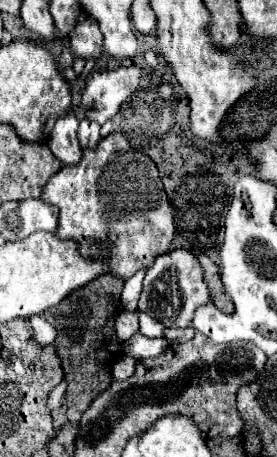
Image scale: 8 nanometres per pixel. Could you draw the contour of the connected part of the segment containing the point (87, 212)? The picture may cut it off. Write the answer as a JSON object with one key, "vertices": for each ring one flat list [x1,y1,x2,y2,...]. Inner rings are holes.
{"vertices":[[120,132,108,134,106,138,100,140,96,148,84,148,80,164,62,166,56,172,56,176,52,176,48,184,44,184,42,200,46,204,54,204,60,208,56,236,62,240,76,240,80,254,84,254,84,258,98,258,102,252,110,250,108,256,110,274,114,274,122,282,132,278,138,270,150,268,156,256,170,250,170,244,176,234,172,206,168,204,166,192,158,178,156,164,152,162,150,156,134,150]]}

